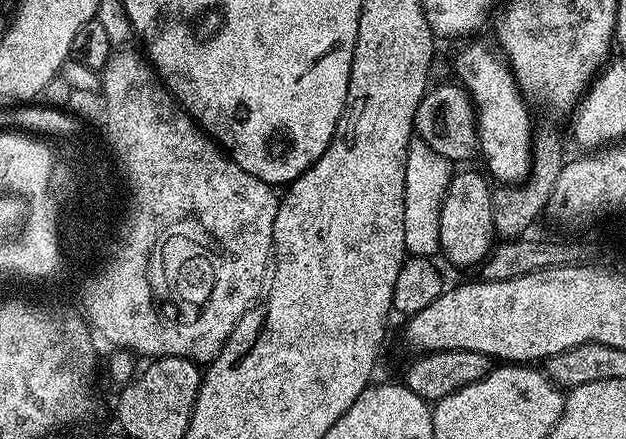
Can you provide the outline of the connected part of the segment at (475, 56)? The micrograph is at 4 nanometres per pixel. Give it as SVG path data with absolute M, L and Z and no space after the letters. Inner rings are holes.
M471 39L455 57L455 73L471 96L475 107L476 128L479 130L479 153L487 164L486 172L503 185L518 184L526 180L531 169L531 143L533 124L528 102L515 81L509 62L494 44Z

